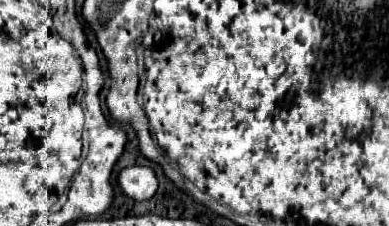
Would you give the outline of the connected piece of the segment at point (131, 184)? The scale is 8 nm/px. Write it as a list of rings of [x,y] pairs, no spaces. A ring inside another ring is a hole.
[[[133,165],[133,167],[125,167],[119,173],[117,185],[125,197],[135,199],[135,201],[145,201],[145,199],[151,199],[155,195],[159,183],[157,183],[153,169]]]

